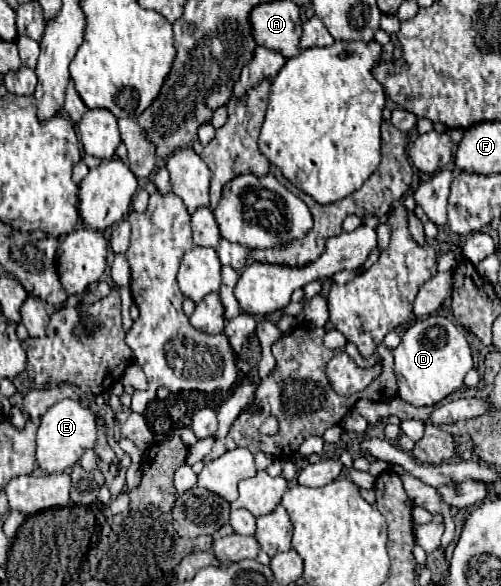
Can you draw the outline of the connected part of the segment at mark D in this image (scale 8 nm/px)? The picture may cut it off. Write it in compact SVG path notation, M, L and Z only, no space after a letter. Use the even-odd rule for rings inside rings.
M430 315L428 319L410 325L402 335L402 343L394 349L394 361L398 395L414 407L436 405L444 397L460 391L464 385L464 375L474 365L464 329L442 315Z

